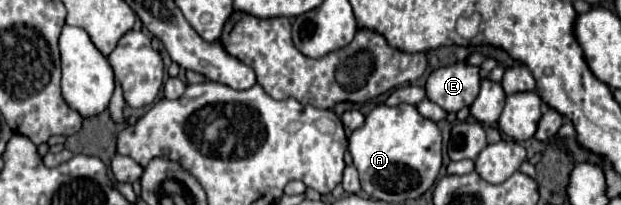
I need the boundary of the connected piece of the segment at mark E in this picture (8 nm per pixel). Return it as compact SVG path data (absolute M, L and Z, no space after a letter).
M456 62L436 68L426 80L426 98L446 112L458 112L470 106L480 92L480 66Z

